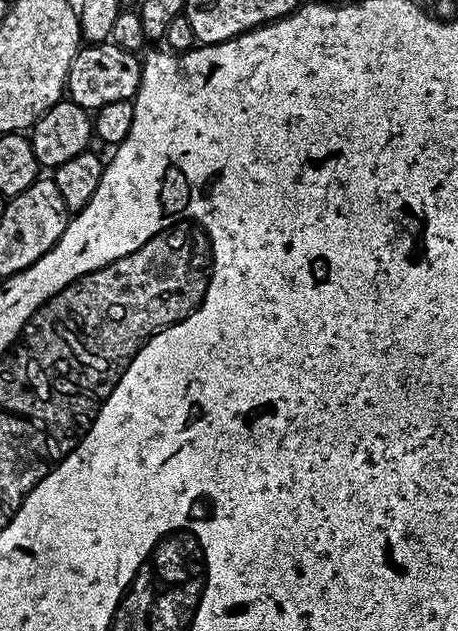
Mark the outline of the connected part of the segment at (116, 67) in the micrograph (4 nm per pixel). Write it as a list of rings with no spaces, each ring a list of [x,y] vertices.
[[[118,42],[86,44],[79,48],[66,79],[68,99],[87,110],[97,110],[112,102],[133,101],[142,81],[143,61],[126,48],[129,47]]]

